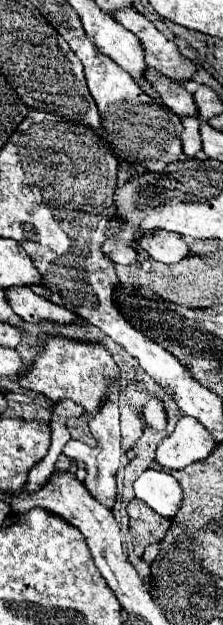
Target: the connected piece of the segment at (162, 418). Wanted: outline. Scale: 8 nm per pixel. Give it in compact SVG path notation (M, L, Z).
M150 397L142 409L144 421L148 423L148 427L156 429L156 431L164 431L166 429L166 411L164 405L158 397Z

